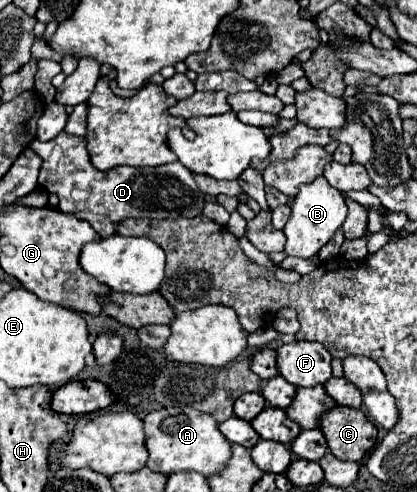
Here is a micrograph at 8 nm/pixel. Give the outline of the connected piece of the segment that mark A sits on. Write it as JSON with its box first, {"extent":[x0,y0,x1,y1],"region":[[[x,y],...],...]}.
{"extent":[144,406,230,476],"region":[[[174,406],[150,412],[144,418],[144,432],[146,448],[150,452],[146,466],[154,472],[172,474],[194,470],[204,476],[212,476],[214,472],[222,472],[222,468],[226,468],[226,462],[230,460],[230,442],[222,436],[222,432],[218,432],[218,422],[214,420],[214,416],[198,412],[190,406]]]}

